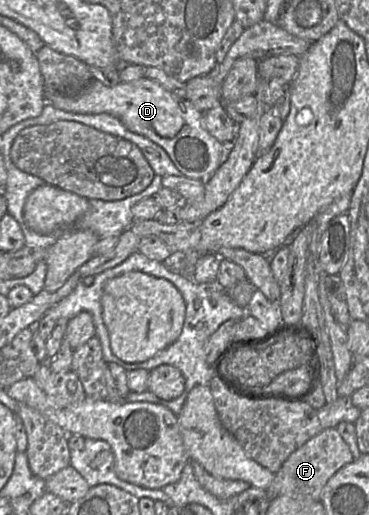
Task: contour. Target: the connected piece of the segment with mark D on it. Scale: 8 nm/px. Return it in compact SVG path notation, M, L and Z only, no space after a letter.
M148 78L120 82L108 87L93 80L79 95L66 97L50 94L46 103L53 107L76 114L107 113L118 118L125 127L143 135L162 147L177 169L186 177L202 182L215 173L226 160L230 145L219 142L203 126L202 112L178 93L168 91L159 83Z

